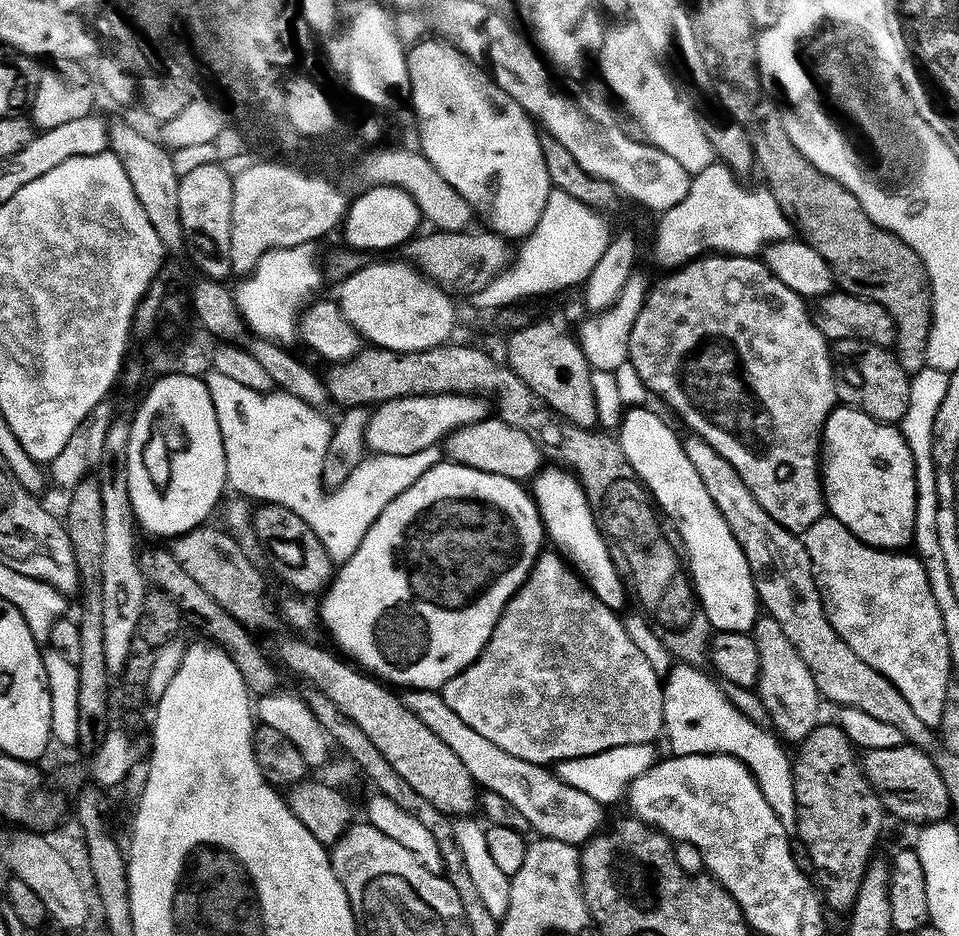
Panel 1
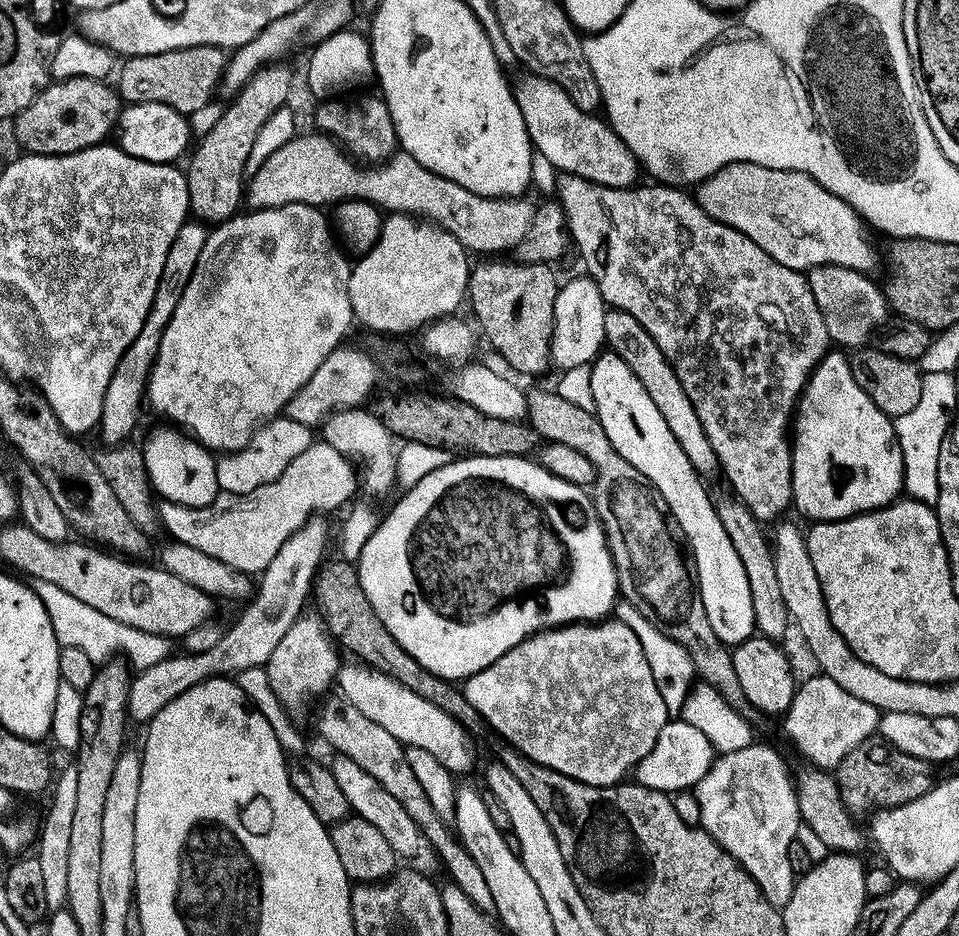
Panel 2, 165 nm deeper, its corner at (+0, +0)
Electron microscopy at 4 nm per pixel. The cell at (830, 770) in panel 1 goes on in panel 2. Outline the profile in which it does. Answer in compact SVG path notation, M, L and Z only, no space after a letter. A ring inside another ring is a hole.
M876 738L871 742L859 744L857 748L850 750L850 754L846 754L846 758L841 762L840 767L835 769L834 775L837 784L840 786L842 802L847 806L849 812L859 814L859 812L866 811L867 808L872 808L871 810L896 808L900 804L905 804L922 794L926 794L931 790L934 783L932 771L934 771L934 768L929 761L914 758L910 754L898 750L892 744L887 744L882 738Z

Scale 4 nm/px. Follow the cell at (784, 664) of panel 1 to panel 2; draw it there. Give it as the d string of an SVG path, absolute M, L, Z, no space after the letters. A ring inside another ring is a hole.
M741 500L715 501L716 513L726 526L726 534L730 534L730 542L734 542L734 550L738 550L738 559L746 569L746 582L750 582L750 602L754 602L756 626L770 640L779 641L780 635L790 628L790 617L786 610L786 602L782 598L782 589L778 587L778 574L774 571L774 558L769 537L764 536L761 521L747 508Z

